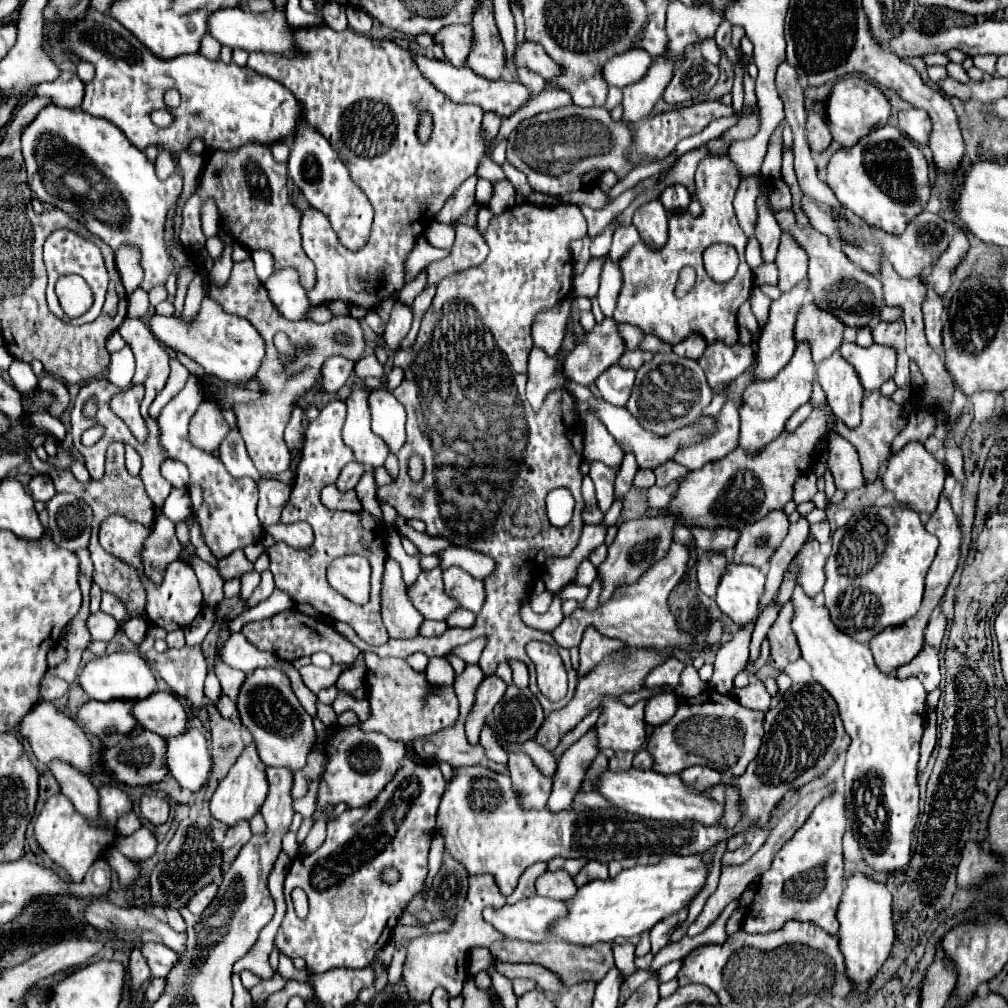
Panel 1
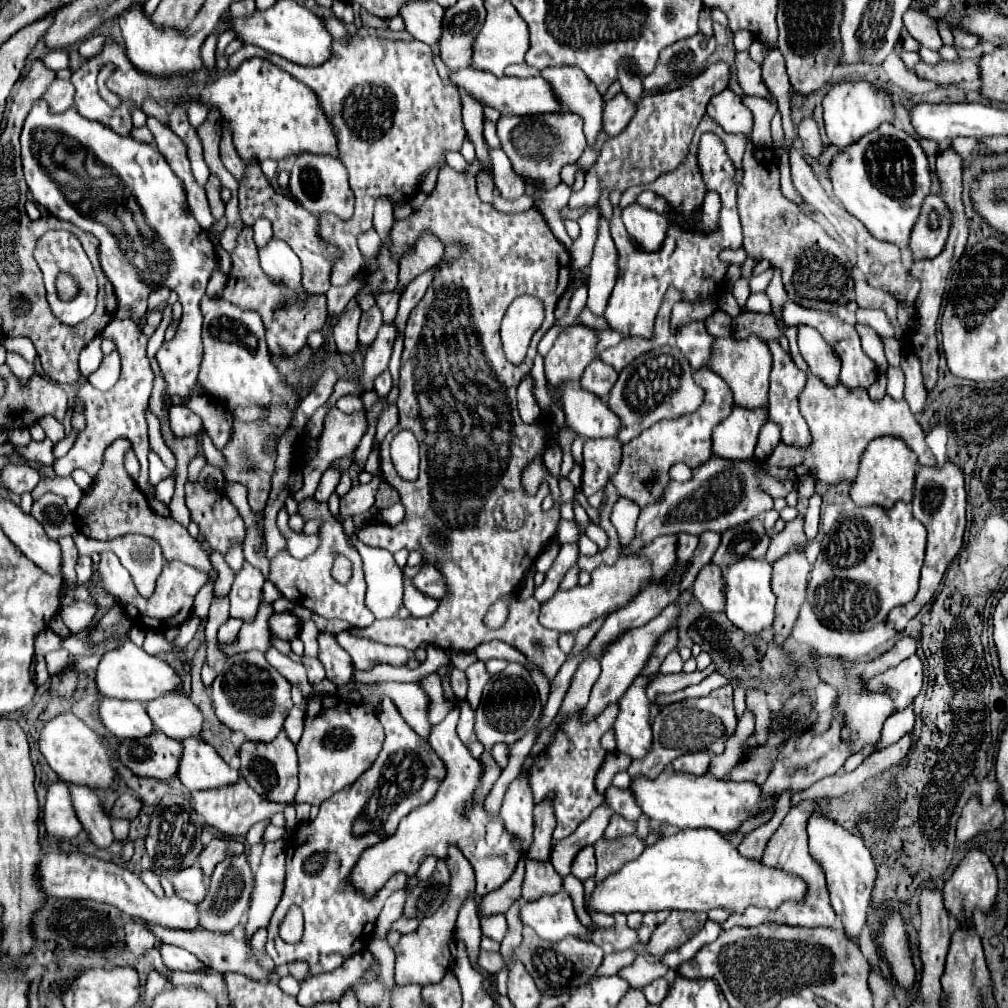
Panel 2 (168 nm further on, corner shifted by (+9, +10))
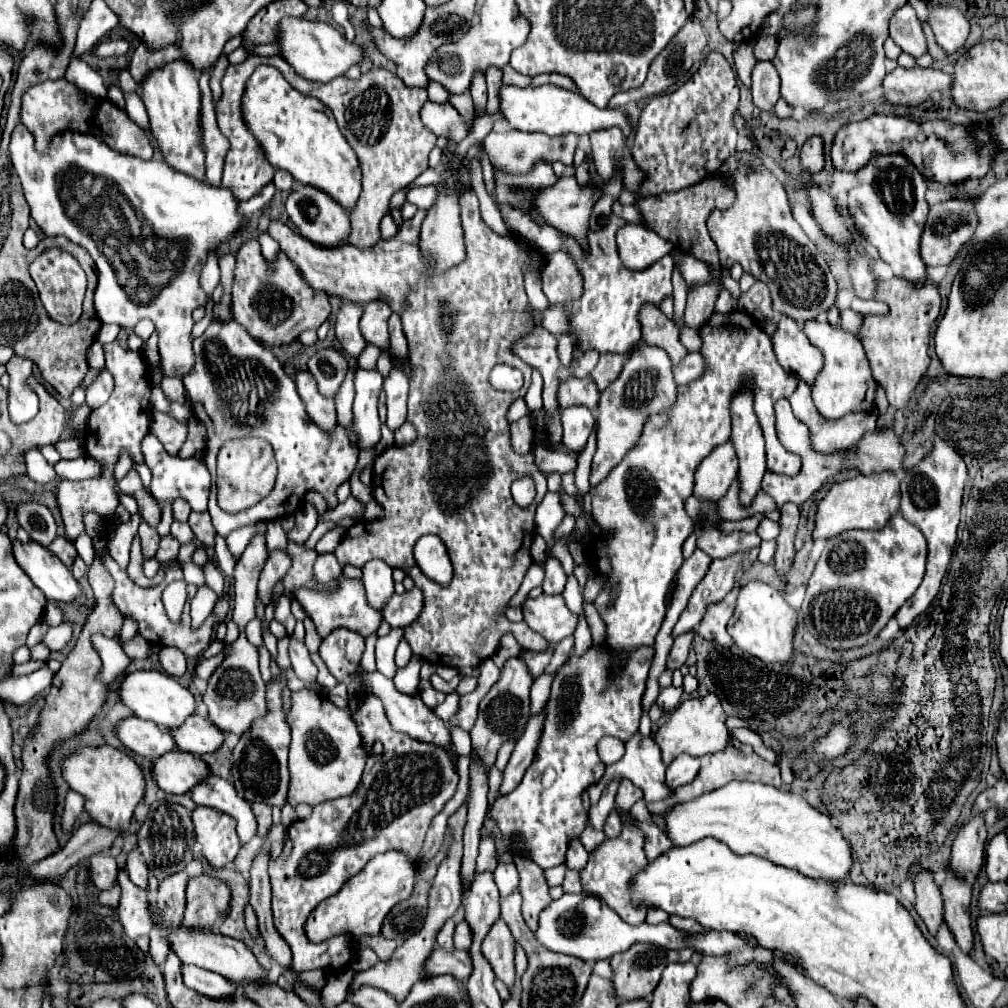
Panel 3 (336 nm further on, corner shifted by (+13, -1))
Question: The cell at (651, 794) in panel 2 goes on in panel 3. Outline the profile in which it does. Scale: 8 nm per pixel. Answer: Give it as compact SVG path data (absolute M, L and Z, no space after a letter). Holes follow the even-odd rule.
M730 782L692 802L676 804L666 812L666 826L674 846L716 838L734 854L762 856L810 878L840 880L848 874L852 864L850 846L830 816L812 808L802 796L766 784Z

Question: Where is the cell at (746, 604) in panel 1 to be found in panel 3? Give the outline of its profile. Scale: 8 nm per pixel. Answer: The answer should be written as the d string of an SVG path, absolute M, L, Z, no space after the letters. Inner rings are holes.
M758 580L748 582L738 596L736 610L728 622L728 634L734 638L736 646L762 662L788 664L794 658L794 632L798 624L796 610L784 600L784 594Z

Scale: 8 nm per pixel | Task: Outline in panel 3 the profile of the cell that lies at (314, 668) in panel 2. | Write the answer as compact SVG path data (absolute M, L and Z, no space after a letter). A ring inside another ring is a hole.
M290 636L290 660L292 660L292 668L296 672L296 676L304 682L316 682L316 666L310 660L310 652L304 644L304 640L296 640L294 636Z

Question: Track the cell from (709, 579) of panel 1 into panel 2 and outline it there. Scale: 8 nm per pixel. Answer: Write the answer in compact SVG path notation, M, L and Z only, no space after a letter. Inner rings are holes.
M710 563L700 569L694 579L692 593L702 603L706 611L724 611L724 595L722 595L722 567Z

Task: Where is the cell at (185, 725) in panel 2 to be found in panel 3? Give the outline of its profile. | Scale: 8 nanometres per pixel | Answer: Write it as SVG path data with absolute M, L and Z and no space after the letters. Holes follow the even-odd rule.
M190 716L180 728L172 730L172 736L180 750L204 756L222 746L226 732L222 732L218 726L214 726L206 718Z

